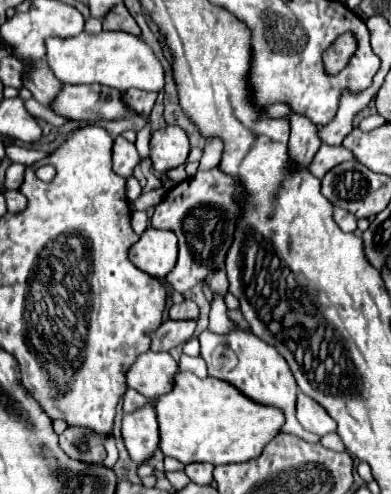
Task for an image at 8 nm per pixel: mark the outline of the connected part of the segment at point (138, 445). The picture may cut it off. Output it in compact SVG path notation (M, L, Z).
M146 403L134 413L126 413L122 419L122 437L130 457L140 465L158 445L158 421L152 403Z

